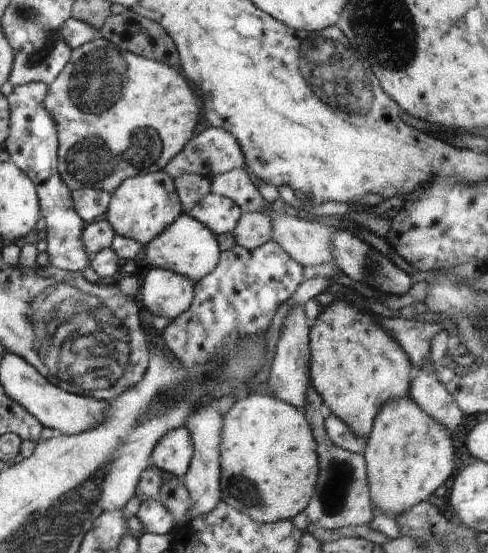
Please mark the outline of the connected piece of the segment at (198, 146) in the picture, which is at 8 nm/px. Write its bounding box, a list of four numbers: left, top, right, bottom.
[163,127,245,179]

